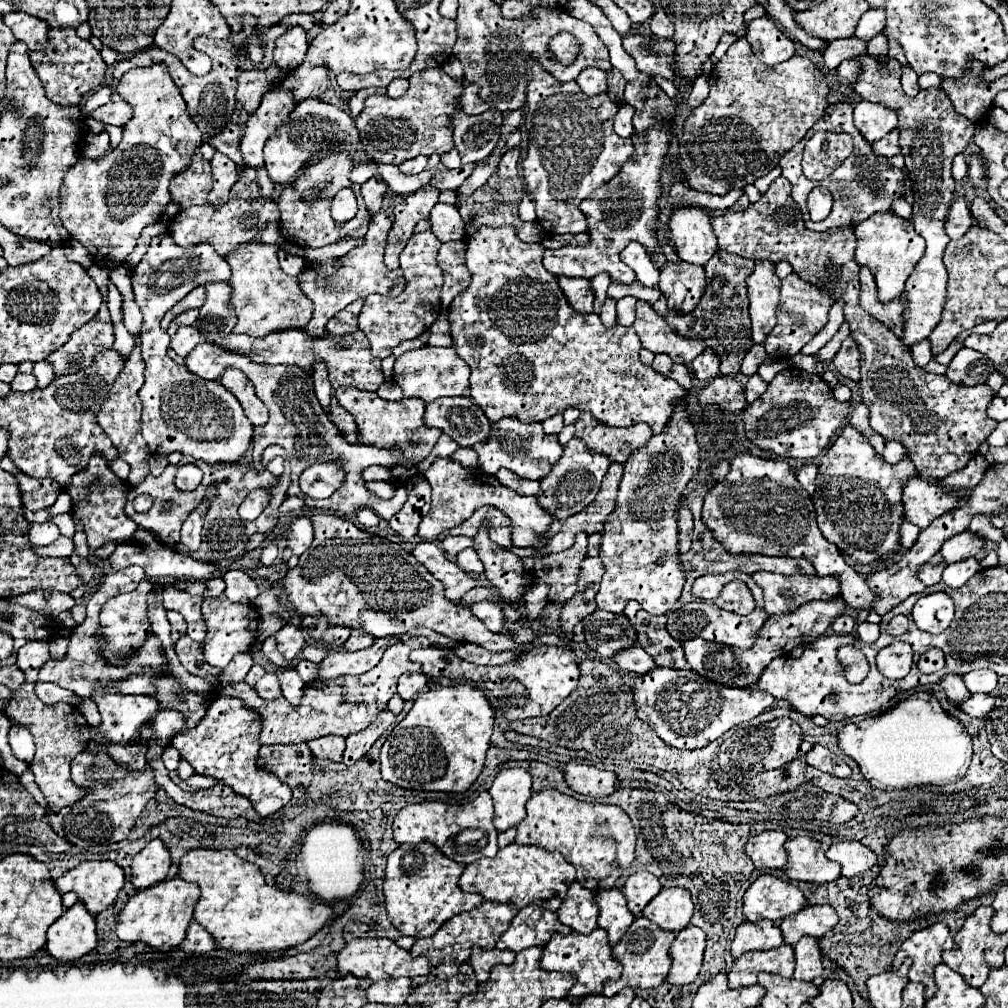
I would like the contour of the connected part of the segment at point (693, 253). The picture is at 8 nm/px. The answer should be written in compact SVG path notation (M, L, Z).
M679 207L669 219L671 241L681 261L705 265L717 251L711 217L699 207Z

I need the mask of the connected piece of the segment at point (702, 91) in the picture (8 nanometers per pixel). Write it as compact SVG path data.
M699 75L695 81L693 81L693 89L691 89L691 95L689 95L689 99L687 99L687 103L691 105L691 107L697 107L697 105L701 105L701 101L707 97L707 93L709 93L709 75Z

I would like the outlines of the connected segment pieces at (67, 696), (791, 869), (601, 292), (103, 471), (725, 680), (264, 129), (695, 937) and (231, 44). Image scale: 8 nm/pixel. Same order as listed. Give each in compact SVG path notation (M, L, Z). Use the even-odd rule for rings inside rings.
M39 683L39 685L35 685L35 693L47 705L53 705L53 703L63 701L63 703L69 703L69 705L77 707L79 701L81 701L73 691L61 689L59 685L53 685L53 683Z
M795 837L785 843L789 853L787 877L793 881L809 883L829 883L841 877L841 867L835 861L829 861L821 849L821 843L811 837Z
M600 273L590 279L591 287L593 287L593 291L595 293L595 301L594 301L594 313L600 314L601 306L603 304L603 299L607 298L606 291L611 284L611 278L608 273Z
M91 455L89 465L71 477L71 483L65 487L65 491L73 501L71 515L77 523L83 525L83 531L87 535L87 545L91 551L97 551L103 543L109 543L109 541L119 543L119 541L131 539L133 533L139 529L137 523L125 515L129 483L119 479L111 471L109 459L103 459L103 455Z
M837 595L835 599L827 599L827 601L811 601L811 603L803 603L803 607L799 607L799 611L791 611L787 615L771 615L765 625L763 631L757 639L757 643L747 649L735 649L735 647L727 647L715 641L703 641L703 639L689 639L683 643L685 649L685 659L691 665L693 671L697 671L701 677L721 683L721 685L729 685L729 687L751 687L757 679L759 673L767 667L767 663L775 657L781 655L789 655L791 649L799 643L809 643L815 641L819 635L823 635L827 631L827 627L845 613L847 605L843 603L843 597Z
M273 87L267 91L267 95L263 95L259 109L249 117L245 135L241 139L245 167L263 165L263 145L275 133L275 129L289 119L295 107L297 103L291 99L291 91L283 91L283 87Z
M687 925L683 931L679 931L671 945L673 963L667 975L667 983L671 985L693 983L697 973L701 971L703 949L705 949L705 933L699 927Z
M237 33L235 37L229 37L229 39L209 39L205 36L200 36L194 41L194 47L205 54L207 54L212 60L212 69L205 75L205 77L195 77L193 73L189 73L189 69L171 53L159 49L159 47L149 47L147 50L139 51L135 55L129 55L129 57L123 57L117 61L117 65L113 67L113 77L119 79L125 71L137 67L146 67L155 62L167 63L169 71L171 71L171 77L175 81L175 85L179 87L185 103L187 103L187 111L191 115L191 119L195 119L195 125L199 127L199 131L203 133L205 139L211 139L213 135L217 135L231 119L231 115L235 113L235 87L237 87L237 77L241 71L245 69L253 69L257 67L255 63L251 63L249 59L245 63L237 63L235 57L233 57L233 49L237 45L245 43L245 35L243 33Z

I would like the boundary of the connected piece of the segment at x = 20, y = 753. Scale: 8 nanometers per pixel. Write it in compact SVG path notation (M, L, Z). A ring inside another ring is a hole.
M13 725L9 731L9 745L13 749L13 755L25 763L31 763L33 755L35 755L35 743L33 737L29 735L27 729L23 729L21 725Z

